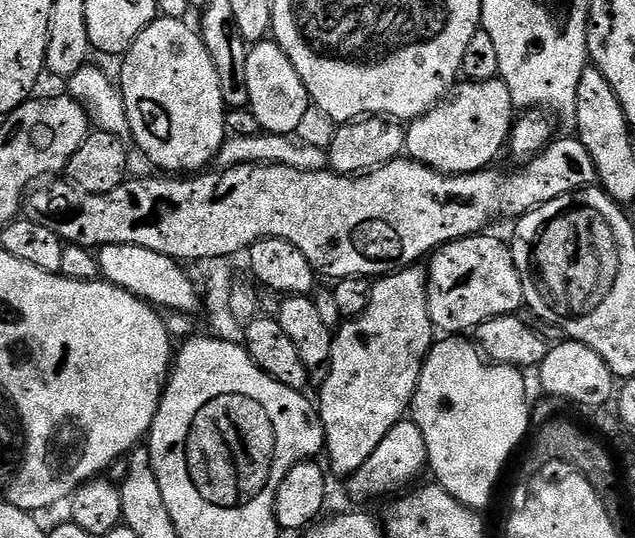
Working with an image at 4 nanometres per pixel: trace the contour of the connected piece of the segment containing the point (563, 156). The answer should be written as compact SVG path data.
M571 136L564 137L561 141L559 139L553 140L543 153L535 154L532 160L523 162L519 167L516 167L520 169L514 170L513 173L499 173L496 167L479 169L476 173L440 173L438 170L430 168L429 165L423 165L411 159L397 159L391 161L389 165L382 165L379 169L373 169L359 175L333 173L328 169L323 169L322 171L298 171L285 165L233 165L221 168L219 170L221 173L204 171L199 175L156 175L160 177L149 175L139 179L129 179L114 191L103 193L102 195L87 193L76 188L75 185L67 180L56 179L53 180L56 181L53 185L41 184L39 187L33 188L25 196L22 213L27 220L38 223L41 227L48 228L49 231L54 231L54 235L58 235L65 243L81 245L93 251L99 251L104 245L137 245L138 247L150 247L150 251L158 251L158 255L173 257L174 260L181 263L195 263L200 259L209 259L214 256L230 257L236 251L251 249L255 241L262 241L266 237L281 237L290 243L294 243L294 247L298 247L298 251L302 251L302 255L306 255L306 259L310 259L312 268L316 270L321 278L366 277L379 279L388 276L390 273L397 273L399 269L415 266L419 262L416 261L419 257L425 256L424 258L427 258L429 254L439 249L440 246L448 245L451 241L461 241L464 237L483 234L487 230L484 228L495 217L519 219L524 214L534 211L562 195L577 193L579 189L595 186L597 180L594 159L590 159L590 151L586 151L586 147L580 141L579 136Z

